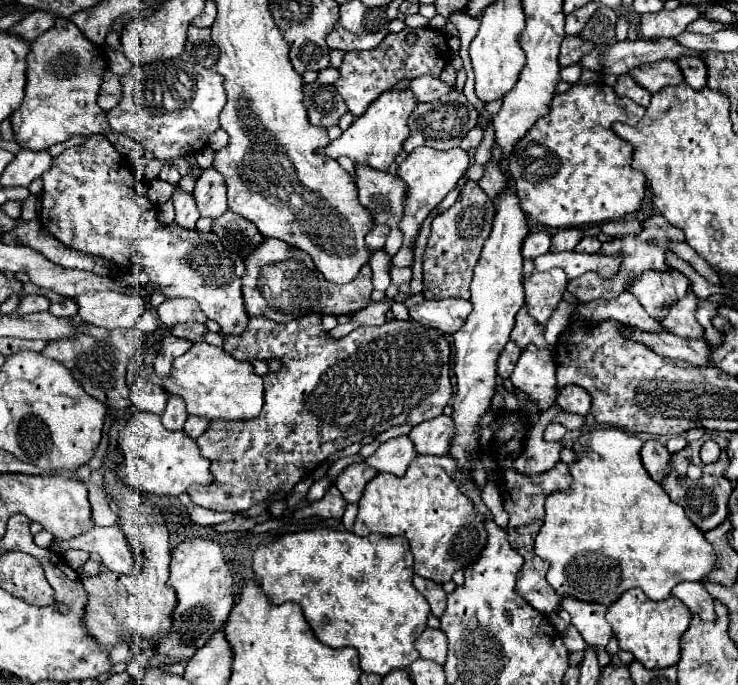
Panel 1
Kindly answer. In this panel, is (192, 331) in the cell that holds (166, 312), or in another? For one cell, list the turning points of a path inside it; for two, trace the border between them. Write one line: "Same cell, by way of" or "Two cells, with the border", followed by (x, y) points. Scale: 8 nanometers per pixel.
Two cells, with the border (168, 330), (171, 327), (174, 327), (177, 323), (183, 324), (186, 322), (199, 322), (205, 324)

